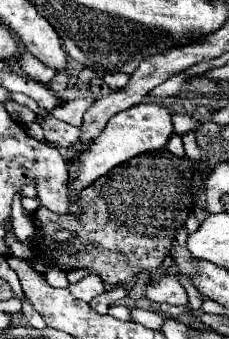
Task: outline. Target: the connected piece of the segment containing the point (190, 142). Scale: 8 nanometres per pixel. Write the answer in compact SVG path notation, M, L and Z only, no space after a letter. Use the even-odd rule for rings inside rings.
M195 132L186 133L183 135L183 145L185 155L193 162L201 159L200 150L196 143Z

